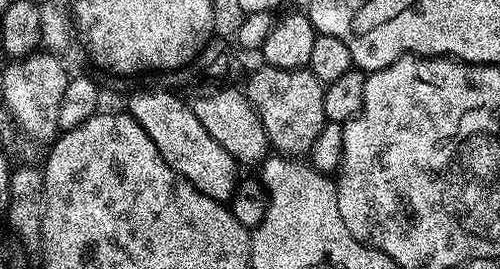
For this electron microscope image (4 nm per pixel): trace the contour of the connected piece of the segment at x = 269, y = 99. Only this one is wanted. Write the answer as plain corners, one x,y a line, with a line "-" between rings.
261,64
259,68
249,75
246,92
262,119
262,127
266,127
269,146
289,159
311,154
325,122
322,111
325,82
319,81
306,67
283,69

